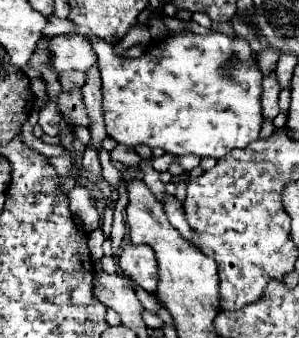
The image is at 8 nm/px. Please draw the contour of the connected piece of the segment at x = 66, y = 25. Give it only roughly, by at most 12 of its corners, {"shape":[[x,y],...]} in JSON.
{"shape":[[53,17],[42,33],[52,35],[74,33],[76,27],[70,19]]}

